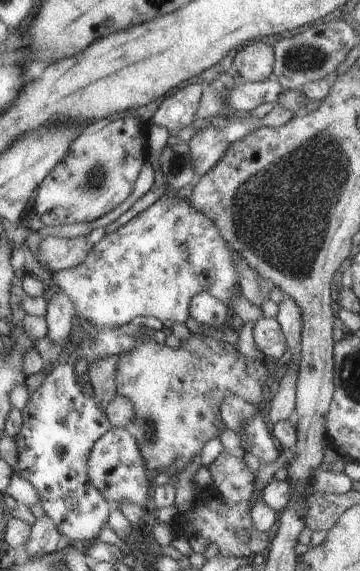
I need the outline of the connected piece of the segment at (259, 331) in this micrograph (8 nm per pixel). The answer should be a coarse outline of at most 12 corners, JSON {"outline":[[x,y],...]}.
{"outline":[[273,317],[259,318],[253,328],[256,346],[270,363],[288,349]]}

